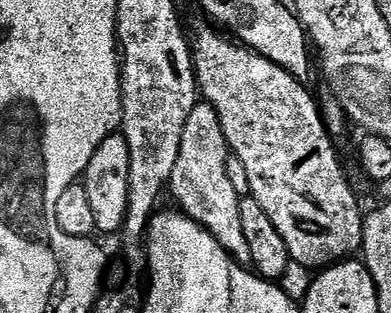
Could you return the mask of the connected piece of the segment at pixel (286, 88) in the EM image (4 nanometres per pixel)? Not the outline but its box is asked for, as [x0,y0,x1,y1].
[190,28,365,271]

